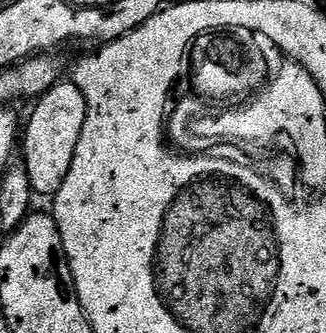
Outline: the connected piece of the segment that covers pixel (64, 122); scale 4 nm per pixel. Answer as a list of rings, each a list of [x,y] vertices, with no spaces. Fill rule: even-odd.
[[[61,80],[35,99],[33,106],[22,130],[22,165],[37,195],[55,196],[70,172],[78,136],[82,136],[82,124],[86,124],[86,100],[75,82]]]

